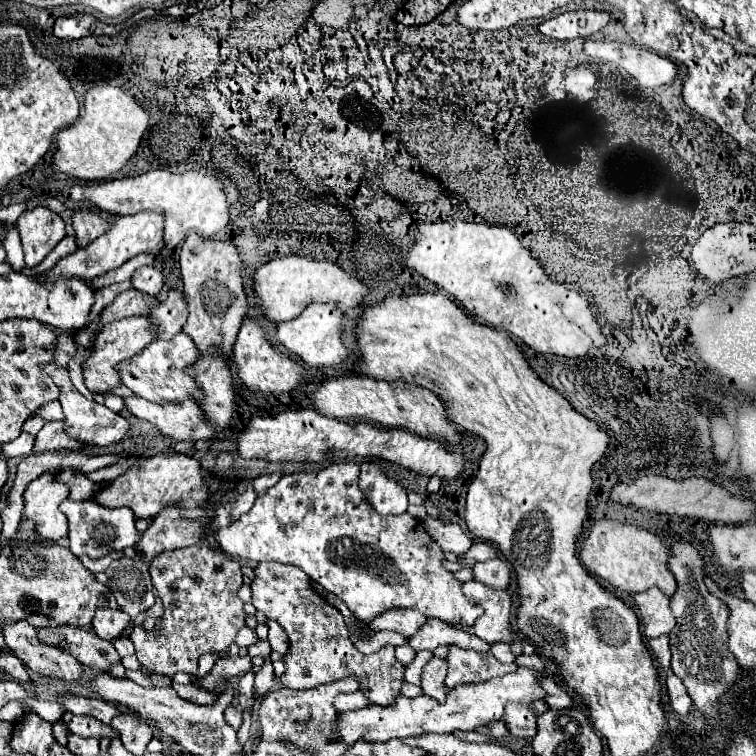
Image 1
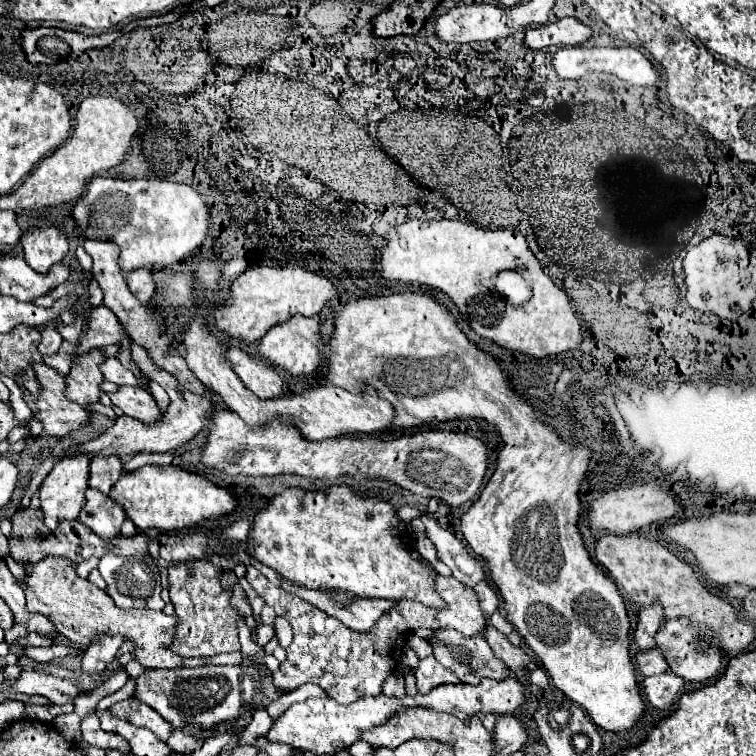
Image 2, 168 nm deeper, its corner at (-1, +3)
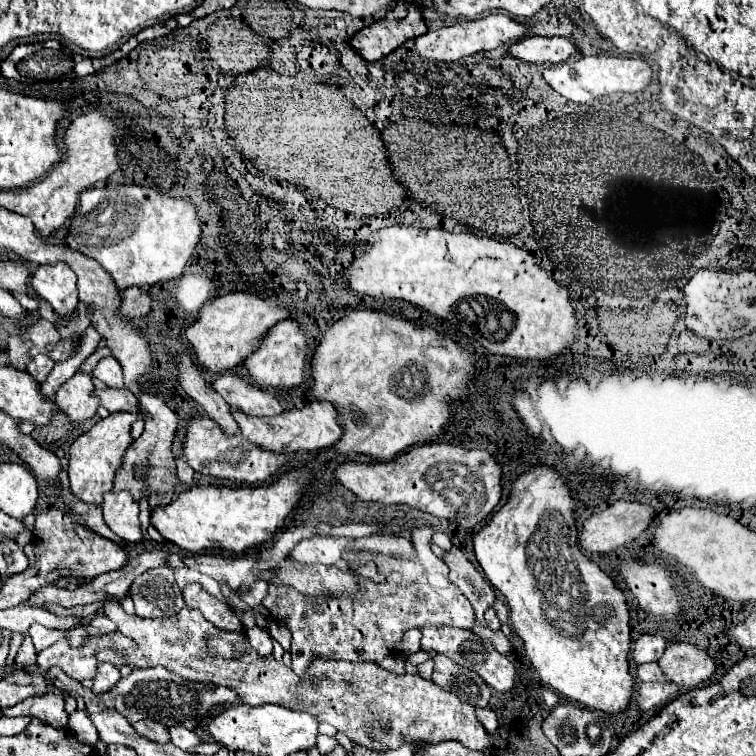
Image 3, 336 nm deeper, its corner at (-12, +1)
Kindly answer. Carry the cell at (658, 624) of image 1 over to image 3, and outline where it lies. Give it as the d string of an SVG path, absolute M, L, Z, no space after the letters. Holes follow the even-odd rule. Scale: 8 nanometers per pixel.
M644 634L636 640L634 650L632 650L632 660L636 664L646 664L646 662L658 662L666 650L668 642L660 636L650 636Z

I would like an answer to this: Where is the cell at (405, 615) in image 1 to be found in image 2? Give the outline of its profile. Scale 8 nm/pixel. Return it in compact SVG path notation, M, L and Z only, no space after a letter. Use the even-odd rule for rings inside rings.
M287 580L283 582L283 588L301 596L303 600L309 600L317 608L323 608L327 614L339 618L347 628L353 628L357 632L369 632L373 628L373 624L377 624L377 620L385 612L389 612L391 608L397 606L397 602L393 602L393 600L369 600L369 598L367 600L357 598L353 604L341 604L341 602L331 600L325 592L297 588L297 586L289 584Z

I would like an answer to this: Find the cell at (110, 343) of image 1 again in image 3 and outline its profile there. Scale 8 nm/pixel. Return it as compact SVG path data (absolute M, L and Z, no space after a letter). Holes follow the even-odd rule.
M74 374L54 394L54 402L60 408L60 412L66 414L66 418L70 422L82 422L82 420L92 418L100 404L92 392L94 392L92 376L90 374Z

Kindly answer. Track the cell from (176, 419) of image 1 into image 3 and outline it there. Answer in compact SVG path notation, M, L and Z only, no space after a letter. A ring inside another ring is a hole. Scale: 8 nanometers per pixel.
M106 388L106 390L96 390L98 398L100 398L100 406L104 406L110 414L112 412L120 412L120 410L136 410L136 396L126 390L126 388L120 388L120 390L112 390L112 388Z

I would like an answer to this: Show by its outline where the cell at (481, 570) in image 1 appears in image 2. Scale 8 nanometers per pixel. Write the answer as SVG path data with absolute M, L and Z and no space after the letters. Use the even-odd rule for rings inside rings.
M481 580L481 584L477 584L473 588L477 594L479 594L479 600L481 600L481 608L487 616L491 616L495 610L497 610L497 604L499 604L499 598L497 598L497 590L487 582L487 580Z

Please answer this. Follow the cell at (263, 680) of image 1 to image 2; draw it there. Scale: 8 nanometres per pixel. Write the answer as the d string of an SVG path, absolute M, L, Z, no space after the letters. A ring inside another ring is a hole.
M257 704L251 716L249 726L239 734L239 744L253 744L255 746L255 738L263 736L269 730L269 724L273 724L273 718L269 716L267 708L263 704Z

